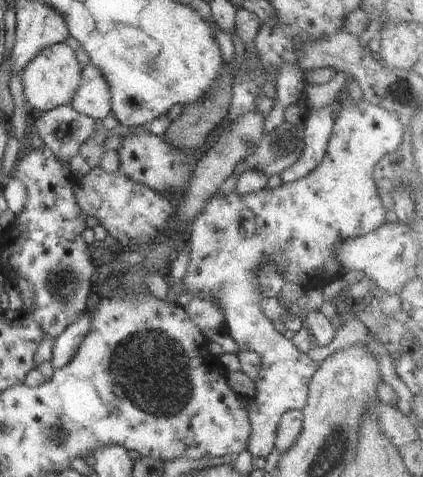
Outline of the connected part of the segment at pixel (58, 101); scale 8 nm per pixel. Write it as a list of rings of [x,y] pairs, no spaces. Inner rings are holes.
[[[66,42],[56,43],[41,50],[21,72],[28,107],[36,114],[41,114],[53,108],[68,105],[80,86],[81,71],[75,50]]]

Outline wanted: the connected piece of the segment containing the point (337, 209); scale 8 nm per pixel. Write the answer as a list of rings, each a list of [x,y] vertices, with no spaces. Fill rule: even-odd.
[[[344,88],[337,94],[338,98],[338,110],[336,110],[337,119],[335,120],[335,126],[333,128],[328,148],[326,151],[326,156],[320,161],[320,164],[314,168],[312,172],[309,172],[306,176],[301,179],[282,183],[280,186],[271,189],[261,189],[257,192],[247,193],[245,195],[238,195],[236,191],[230,191],[229,193],[214,193],[210,198],[204,202],[204,206],[200,209],[200,212],[195,216],[192,224],[191,238],[188,241],[190,247],[189,253],[189,263],[186,275],[182,282],[186,284],[186,292],[188,295],[196,296],[199,292],[205,292],[211,294],[218,303],[218,306],[223,310],[224,324],[223,329],[220,331],[230,334],[232,338],[238,343],[239,348],[242,351],[252,351],[255,352],[260,357],[259,362],[259,373],[258,379],[255,380],[255,396],[249,402],[249,411],[247,415],[249,416],[249,421],[251,424],[251,435],[248,439],[248,450],[253,454],[254,457],[264,456],[267,457],[270,451],[275,446],[277,428],[279,427],[279,422],[285,412],[291,410],[302,410],[308,400],[308,386],[316,369],[319,367],[319,363],[308,357],[308,355],[294,345],[292,340],[284,337],[283,334],[278,332],[273,325],[271,320],[266,318],[266,315],[262,312],[260,308],[261,300],[264,297],[261,295],[259,284],[257,283],[257,272],[259,271],[259,266],[266,261],[272,261],[278,270],[282,273],[286,282],[295,282],[304,287],[305,290],[309,288],[317,289],[323,288],[327,283],[333,282],[335,280],[342,279],[341,276],[341,262],[337,257],[337,249],[339,244],[342,244],[346,239],[353,239],[354,237],[361,237],[362,235],[368,234],[373,230],[376,230],[378,226],[386,222],[385,207],[382,204],[382,200],[379,197],[379,192],[377,190],[377,184],[374,180],[373,170],[376,163],[386,154],[393,153],[400,146],[405,136],[405,130],[400,119],[391,112],[384,110],[378,105],[370,104],[366,99],[361,98],[359,102],[353,102],[352,97],[349,95],[347,90]]]

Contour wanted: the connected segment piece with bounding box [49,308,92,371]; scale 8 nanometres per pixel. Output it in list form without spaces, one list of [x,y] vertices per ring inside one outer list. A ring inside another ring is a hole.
[[[89,308],[89,312],[86,315],[67,326],[64,332],[54,339],[52,359],[49,361],[54,371],[65,367],[76,354],[81,340],[86,336],[90,328],[91,312],[92,308]]]

